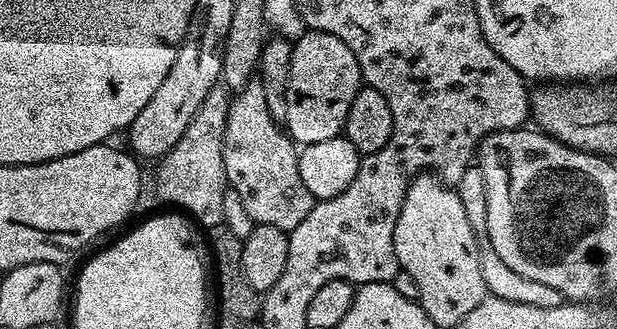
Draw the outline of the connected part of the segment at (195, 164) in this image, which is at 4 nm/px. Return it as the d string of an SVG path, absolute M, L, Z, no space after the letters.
M217 85L209 89L197 113L193 113L189 129L185 129L185 133L181 133L181 141L177 141L177 145L173 145L173 149L169 149L169 153L158 160L159 168L155 171L156 193L165 202L172 203L175 206L172 208L186 213L196 224L199 222L204 229L222 227L225 223L223 210L227 207L229 188L223 160L223 130L227 106L231 101L232 96L226 87Z

